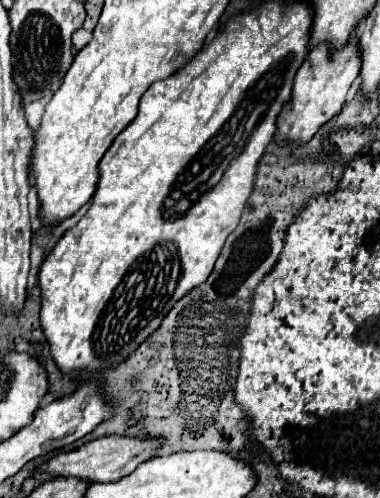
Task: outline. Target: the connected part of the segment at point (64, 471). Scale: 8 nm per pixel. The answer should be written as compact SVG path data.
M102 436L94 442L88 442L72 452L60 452L48 462L42 464L42 470L48 472L52 478L80 478L86 482L114 482L122 476L136 470L136 466L148 458L154 458L158 454L158 440L136 440L128 436Z

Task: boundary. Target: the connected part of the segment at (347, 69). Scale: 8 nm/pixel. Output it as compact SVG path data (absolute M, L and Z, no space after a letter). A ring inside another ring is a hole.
M358 36L350 38L350 44L346 44L344 50L334 52L330 56L330 50L326 44L318 44L308 58L302 62L300 70L296 72L292 96L282 106L282 112L276 120L276 136L274 142L278 144L306 144L312 140L312 136L336 114L340 114L346 94L352 86L352 82L358 78L360 72L360 52L358 52Z

